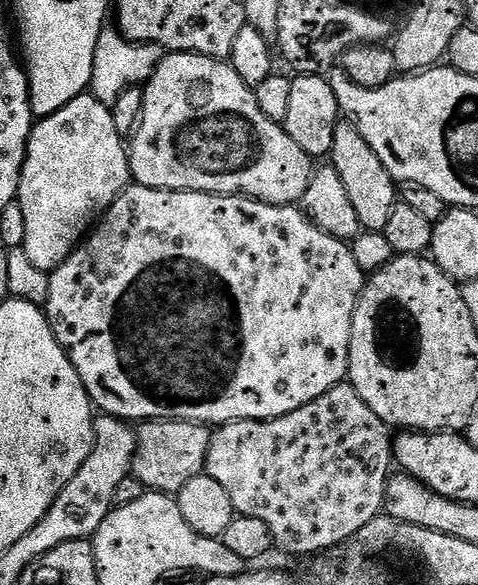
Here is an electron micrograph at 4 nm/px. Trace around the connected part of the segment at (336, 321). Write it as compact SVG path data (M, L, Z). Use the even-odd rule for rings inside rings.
M129 185L123 193L110 206L108 210L100 216L98 222L93 226L90 234L75 247L49 274L50 293L46 304L46 314L48 324L58 341L62 345L64 352L68 354L70 365L78 373L82 385L86 389L88 396L92 398L93 404L103 414L113 415L125 421L159 421L162 419L181 419L184 423L202 423L205 425L219 425L230 423L234 419L277 419L286 413L294 413L294 409L302 409L302 405L310 405L322 393L330 389L341 386L348 378L348 358L350 357L350 333L352 332L352 322L354 321L354 309L360 300L360 294L366 282L366 272L358 269L358 261L354 261L354 253L351 246L345 240L330 237L330 233L322 233L314 224L308 221L308 216L304 214L299 206L289 205L279 207L273 203L263 203L257 199L250 199L246 195L211 195L201 191L167 191L157 187L142 187L139 185Z

